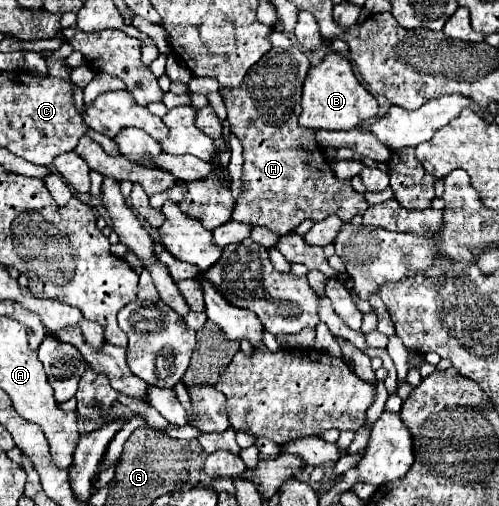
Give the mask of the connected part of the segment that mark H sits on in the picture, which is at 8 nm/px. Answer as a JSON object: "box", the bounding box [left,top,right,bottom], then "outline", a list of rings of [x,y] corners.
{"box":[223,47,369,235],"outline":[[[273,47],[261,61],[257,61],[241,85],[237,89],[223,89],[225,105],[229,107],[227,119],[231,123],[231,131],[241,139],[243,143],[243,185],[241,195],[237,199],[237,207],[233,211],[235,221],[247,221],[251,225],[261,225],[271,229],[277,235],[295,231],[297,225],[301,225],[305,219],[323,221],[329,215],[337,215],[343,223],[349,223],[355,215],[363,215],[369,207],[367,199],[351,187],[351,181],[339,181],[335,173],[331,171],[327,157],[323,153],[323,147],[315,141],[315,131],[305,129],[297,123],[297,117],[301,115],[301,91],[303,81],[309,71],[309,59],[299,47],[291,49],[279,49]]]}

